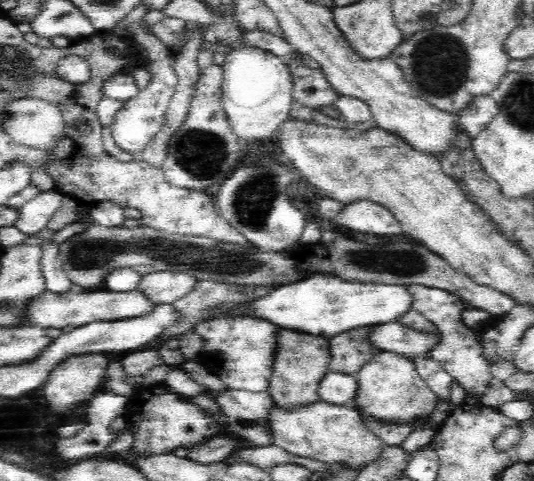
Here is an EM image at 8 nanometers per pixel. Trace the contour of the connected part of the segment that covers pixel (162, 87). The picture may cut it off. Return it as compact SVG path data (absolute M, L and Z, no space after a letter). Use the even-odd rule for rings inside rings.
M135 23L129 29L130 37L139 40L145 44L148 50L148 57L145 59L145 68L149 73L149 81L145 87L141 88L139 95L132 100L126 101L116 113L112 123L112 134L115 145L135 160L140 159L147 144L153 139L156 133L159 133L166 111L171 105L172 97L175 95L178 84L178 75L171 64L169 53L163 50L163 45L155 41L155 38L148 33L149 28Z

